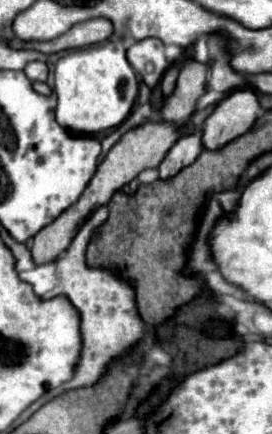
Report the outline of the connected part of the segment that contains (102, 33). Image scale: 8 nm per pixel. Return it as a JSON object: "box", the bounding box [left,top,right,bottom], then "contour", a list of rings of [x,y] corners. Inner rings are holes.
{"box":[35,17,113,53],"contour":[[[97,17],[97,19],[89,19],[73,25],[67,33],[63,33],[53,41],[37,43],[35,49],[41,53],[59,53],[65,49],[79,49],[93,43],[101,43],[111,35],[113,35],[113,23],[105,17]]]}

